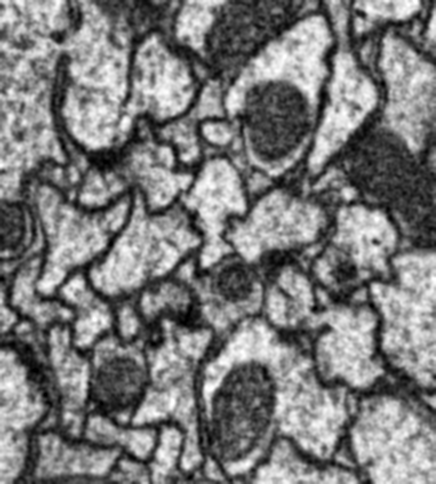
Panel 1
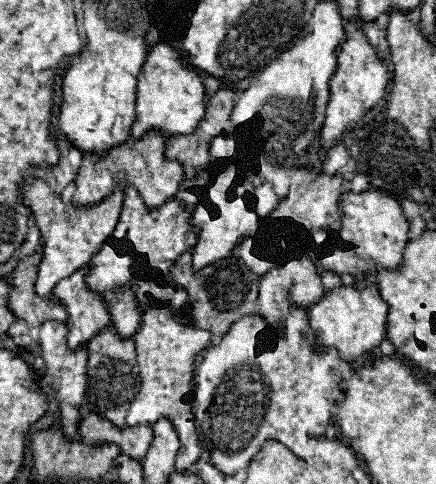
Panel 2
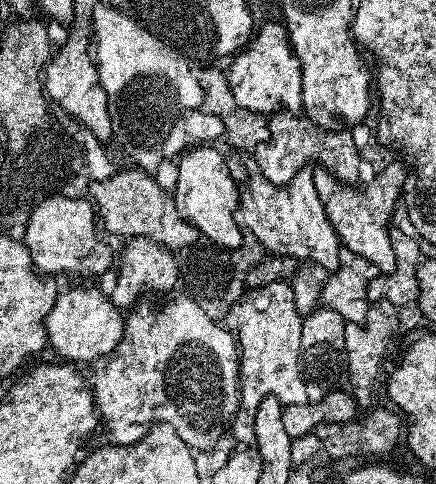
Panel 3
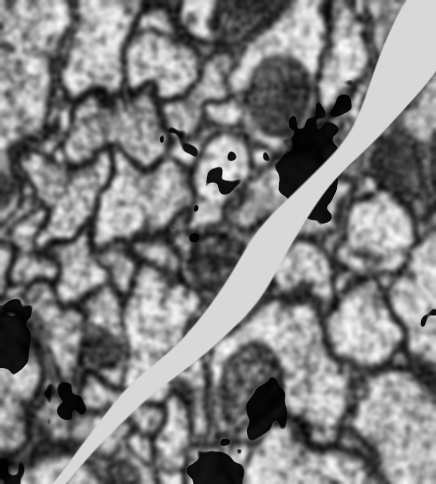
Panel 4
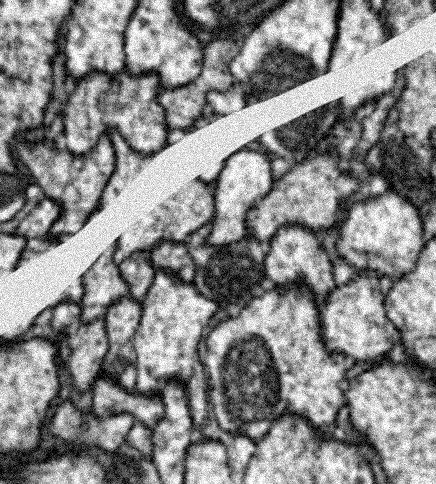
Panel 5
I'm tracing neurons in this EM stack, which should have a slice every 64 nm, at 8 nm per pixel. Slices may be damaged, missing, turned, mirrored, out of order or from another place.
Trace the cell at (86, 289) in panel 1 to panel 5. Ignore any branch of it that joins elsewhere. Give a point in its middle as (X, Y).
(102, 285)

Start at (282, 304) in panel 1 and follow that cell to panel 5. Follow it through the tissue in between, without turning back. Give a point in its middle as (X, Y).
(296, 254)

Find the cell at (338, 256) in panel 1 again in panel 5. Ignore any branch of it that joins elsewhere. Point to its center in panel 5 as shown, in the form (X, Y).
(386, 234)

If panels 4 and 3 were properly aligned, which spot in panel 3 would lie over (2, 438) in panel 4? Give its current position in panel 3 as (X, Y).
(430, 441)

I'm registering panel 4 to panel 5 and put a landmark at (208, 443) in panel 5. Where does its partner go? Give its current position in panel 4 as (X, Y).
(208, 440)

